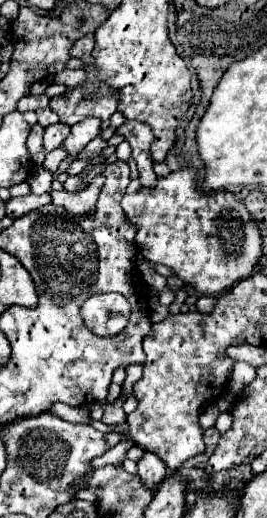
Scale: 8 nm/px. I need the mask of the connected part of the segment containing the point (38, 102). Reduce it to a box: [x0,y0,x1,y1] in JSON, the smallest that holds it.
[16,94,48,112]

